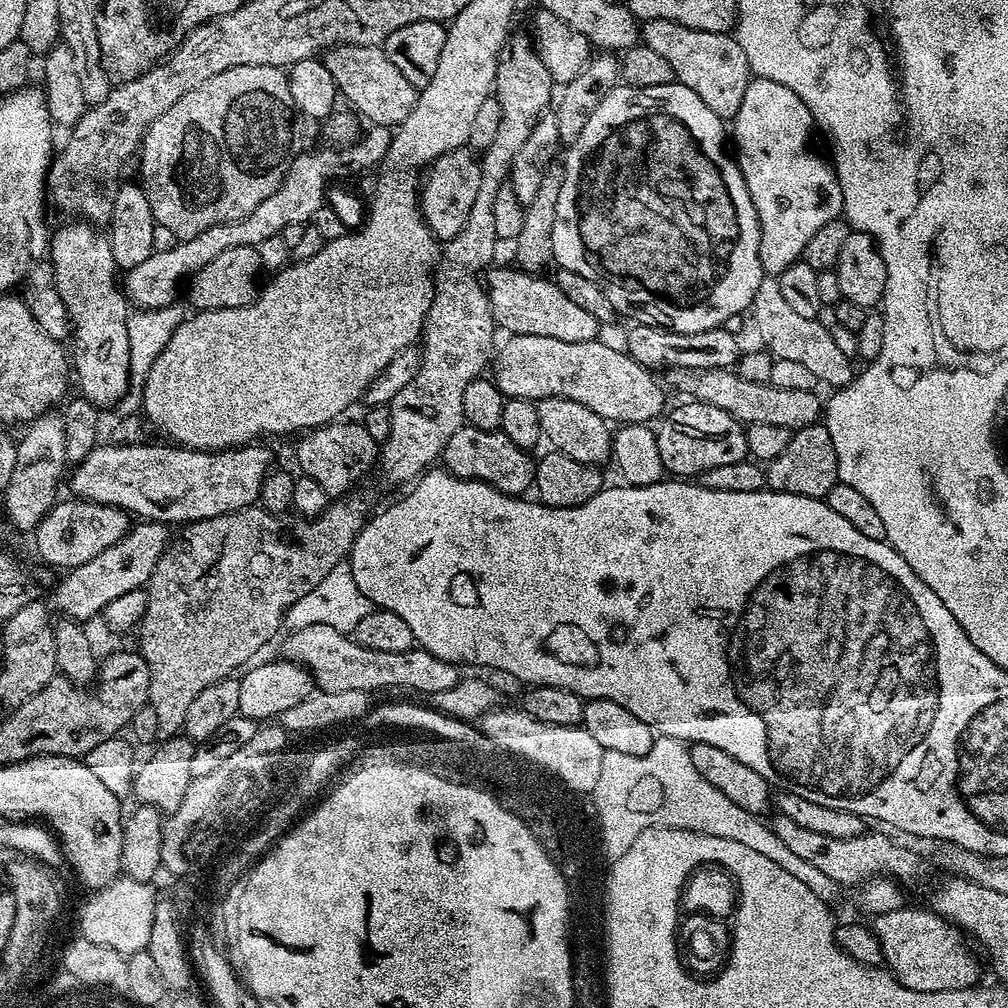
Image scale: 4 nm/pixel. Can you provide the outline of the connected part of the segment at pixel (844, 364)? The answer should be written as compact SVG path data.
M765 278L760 283L758 294L754 294L752 299L750 316L756 319L756 328L760 331L761 338L764 339L763 347L771 352L775 359L799 362L800 365L807 366L817 382L821 385L829 384L829 389L832 390L844 388L852 380L853 357L842 354L842 350L838 350L838 345L834 343L827 323L820 324L819 319L811 320L802 314L797 314L787 304L786 297L780 289L779 279Z

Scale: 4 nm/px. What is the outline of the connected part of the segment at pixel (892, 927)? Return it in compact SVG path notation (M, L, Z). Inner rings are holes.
M895 908L871 921L872 931L876 933L878 942L882 942L888 971L910 990L941 992L977 987L981 983L981 957L976 957L968 949L965 933L944 916L924 908Z

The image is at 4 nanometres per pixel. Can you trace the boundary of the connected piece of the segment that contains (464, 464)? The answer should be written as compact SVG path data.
M471 426L459 428L446 442L442 453L442 464L447 471L463 480L481 480L494 486L507 496L523 497L524 492L533 487L536 479L536 466L533 457L527 451L519 448L514 441L501 430L478 430Z

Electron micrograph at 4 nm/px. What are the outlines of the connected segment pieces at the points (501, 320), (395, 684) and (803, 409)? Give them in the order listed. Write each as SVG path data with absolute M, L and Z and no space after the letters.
M515 266L496 267L489 267L486 287L496 323L503 331L505 328L505 333L518 336L538 334L542 338L562 338L562 342L590 342L601 335L600 321L572 299L566 298L555 279L543 280L543 275L521 272Z
M321 624L295 629L291 635L284 644L283 655L293 664L303 664L321 692L362 690L377 694L382 688L410 688L414 692L431 694L450 690L450 686L462 678L461 669L456 664L446 662L419 646L402 654L370 650L352 639L349 633Z
M674 368L667 373L667 383L685 392L685 397L693 401L718 406L726 410L734 419L747 426L766 422L774 426L786 426L793 430L805 428L817 423L822 416L822 400L816 397L815 391L806 390L782 390L773 384L762 382L749 382L742 378L735 370L726 368L707 368L706 370L694 370L693 368Z

